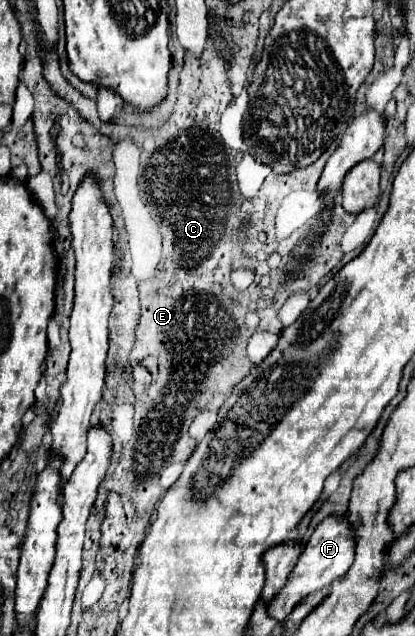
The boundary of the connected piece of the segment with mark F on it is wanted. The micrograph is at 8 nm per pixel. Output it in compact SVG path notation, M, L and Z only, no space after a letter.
M325 518L325 522L319 522L317 528L313 530L309 542L305 544L287 584L285 590L281 590L273 602L269 602L267 610L273 618L277 620L285 620L285 616L311 592L321 590L331 586L337 578L341 578L349 566L353 564L353 556L355 556L355 526L349 522L349 518Z

